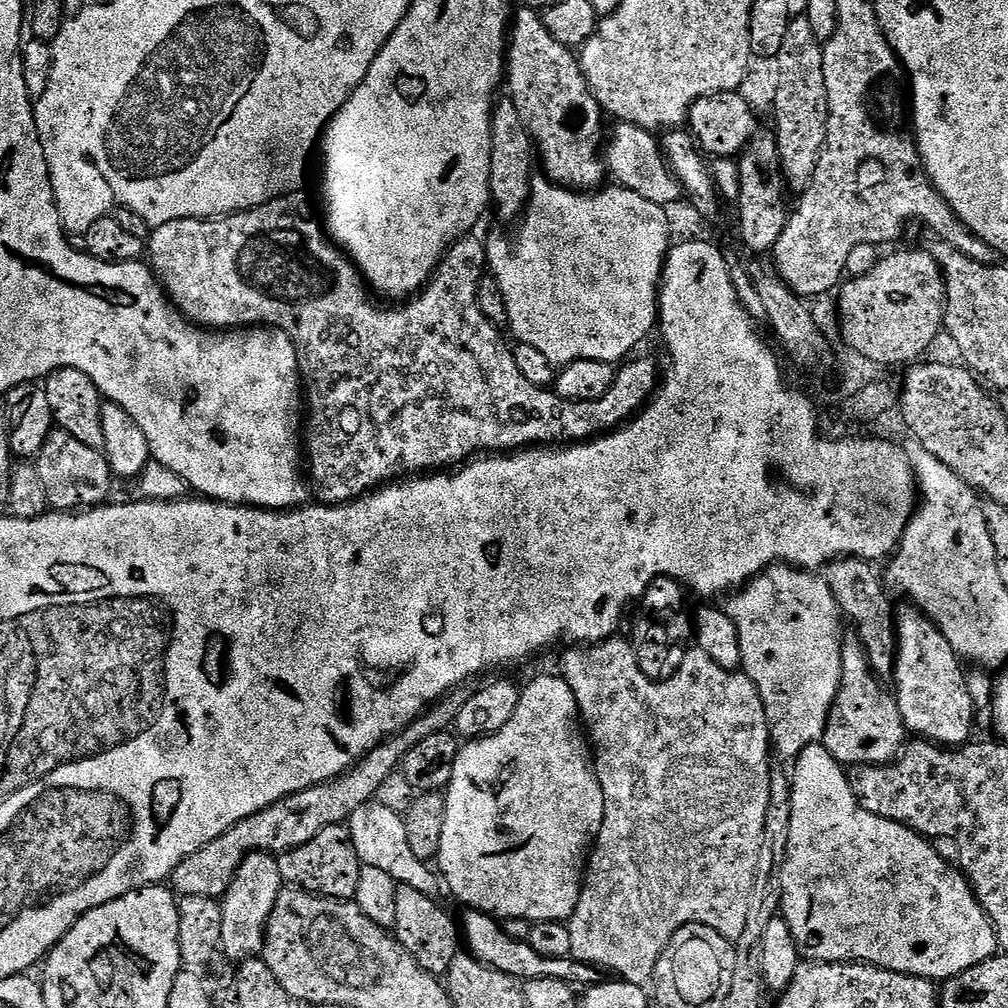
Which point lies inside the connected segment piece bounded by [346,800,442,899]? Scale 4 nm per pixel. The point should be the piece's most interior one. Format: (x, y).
(378, 837)

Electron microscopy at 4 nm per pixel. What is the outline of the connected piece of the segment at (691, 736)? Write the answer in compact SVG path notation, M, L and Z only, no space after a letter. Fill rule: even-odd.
M613 638L611 640L605 640L598 644L591 646L572 646L567 649L568 652L564 656L564 661L561 662L559 671L562 673L564 681L570 686L570 690L574 694L576 699L576 711L579 719L582 721L583 727L587 729L586 736L590 741L590 752L594 757L594 771L596 773L596 780L600 783L600 789L604 795L604 821L600 827L600 831L597 832L594 841L594 847L590 852L590 863L587 865L582 881L582 887L580 890L580 897L578 898L578 906L572 911L570 919L567 921L566 927L570 936L570 950L572 951L571 959L577 960L580 964L593 964L596 968L605 968L613 977L619 978L621 981L636 982L644 976L644 978L651 977L652 969L656 967L656 960L662 954L662 950L670 942L670 938L674 938L674 934L678 930L682 930L688 924L705 924L707 928L713 928L718 935L722 938L726 938L729 942L734 942L742 934L743 928L746 926L746 909L750 907L750 890L752 889L752 883L754 882L754 866L758 862L758 846L762 842L762 830L764 829L764 823L768 817L770 811L770 805L768 805L768 798L772 794L772 786L768 782L768 752L770 753L770 737L768 734L768 719L764 713L764 703L760 700L760 695L755 686L752 685L752 679L749 676L744 675L743 671L728 671L723 669L722 666L718 666L718 663L712 661L708 656L703 654L695 654L696 656L688 656L680 664L680 669L673 674L672 677L669 675L667 678L661 679L659 682L654 682L650 677L639 669L638 662L635 661L635 654L632 652L632 644L626 639L620 640L621 638ZM720 774L728 774L730 780L720 780ZM704 776L704 780L718 780L722 786L700 786L700 778Z

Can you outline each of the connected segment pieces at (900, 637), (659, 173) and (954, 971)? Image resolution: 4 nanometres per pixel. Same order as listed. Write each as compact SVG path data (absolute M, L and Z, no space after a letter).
M911 610L900 620L896 628L896 659L894 695L896 705L904 719L904 727L913 737L923 738L937 746L964 746L969 743L968 735L972 732L972 696L964 682L960 670L962 661L953 648L947 647L936 631L935 624L919 611Z
M623 122L615 125L617 128L612 132L612 141L606 144L606 168L613 176L619 187L638 194L651 204L669 206L682 200L682 191L679 182L669 171L665 157L653 133L647 128L640 128L637 124L625 124Z
M817 742L806 746L806 750L802 750L799 756L795 757L793 764L796 765L792 768L792 808L787 809L788 856L780 872L780 906L782 919L792 931L796 951L805 961L821 964L859 962L869 964L873 968L884 968L887 972L900 972L903 976L920 976L923 980L945 982L962 972L969 972L977 964L993 959L997 955L996 933L988 923L987 914L980 909L975 892L972 891L967 879L932 849L935 847L925 837L918 835L907 824L899 824L862 810L862 806L854 798L852 787L848 784L847 771L824 749L823 743Z

